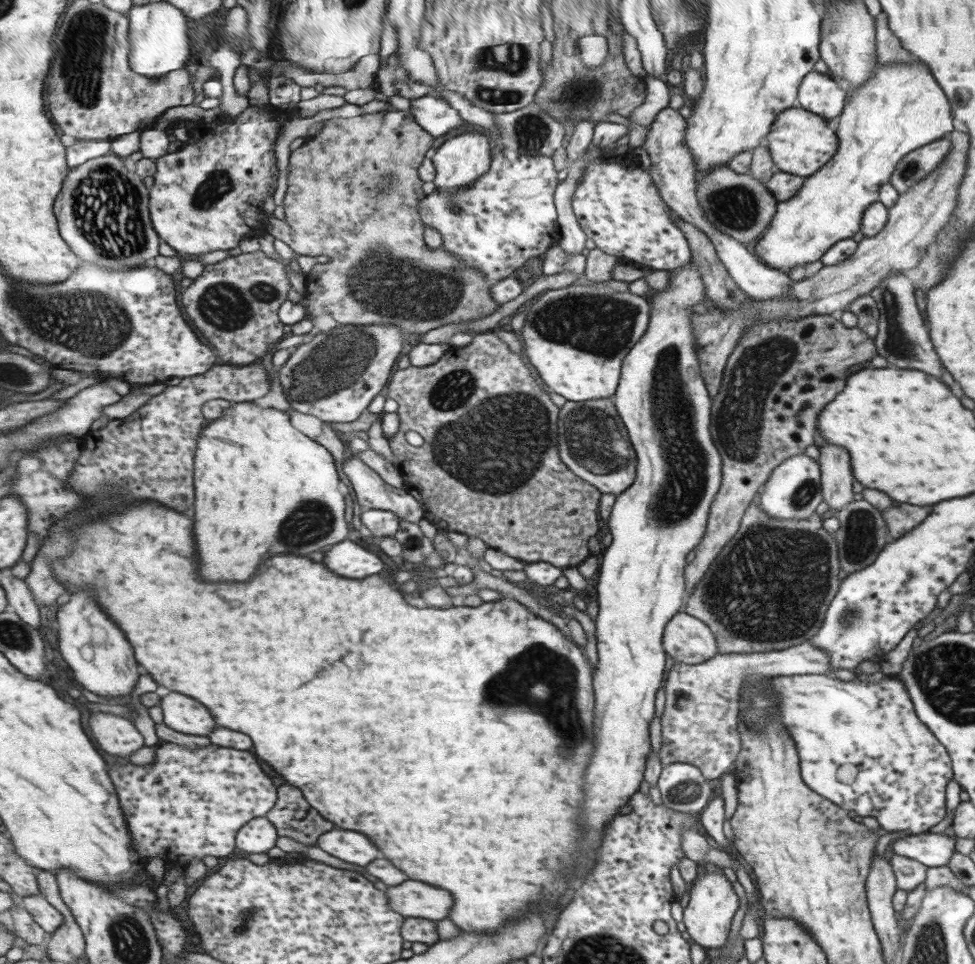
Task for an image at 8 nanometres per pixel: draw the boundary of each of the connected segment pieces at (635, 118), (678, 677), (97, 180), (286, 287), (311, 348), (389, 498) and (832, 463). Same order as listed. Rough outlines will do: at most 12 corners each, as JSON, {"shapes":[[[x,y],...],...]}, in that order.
{"shapes":[[[644,77],[644,101],[627,116],[649,125],[676,100],[659,79]],[[809,641],[675,662],[662,766],[721,778],[742,749],[737,688],[752,675],[825,675]],[[112,153],[69,172],[59,226],[111,270],[159,256],[149,190]],[[258,250],[205,265],[183,291],[219,364],[285,336],[285,266]],[[394,324],[308,335],[279,370],[294,410],[355,422],[401,354]],[[356,454],[343,471],[362,509],[388,510],[414,523],[411,494],[386,484]],[[818,441],[823,502],[839,512],[853,498],[849,454]]]}

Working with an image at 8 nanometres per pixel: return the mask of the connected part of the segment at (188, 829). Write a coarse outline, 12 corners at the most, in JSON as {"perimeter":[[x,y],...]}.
{"perimeter":[[251,752],[110,765],[143,860],[232,857],[277,786]]}

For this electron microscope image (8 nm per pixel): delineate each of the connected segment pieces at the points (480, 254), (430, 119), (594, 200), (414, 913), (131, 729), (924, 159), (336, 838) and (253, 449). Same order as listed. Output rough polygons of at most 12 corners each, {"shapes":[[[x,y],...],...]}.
{"shapes":[[[499,147],[419,212],[486,280],[553,244],[555,170]],[[437,96],[411,99],[409,111],[431,136],[462,123]],[[632,153],[591,159],[576,228],[623,263],[678,271],[690,247]],[[415,880],[388,887],[401,916],[436,921],[453,906],[449,892]],[[99,712],[91,732],[99,747],[129,758],[145,747],[130,719]],[[950,141],[911,151],[888,183],[899,194],[939,168]],[[351,830],[326,832],[325,852],[357,866],[379,858],[367,838]],[[235,402],[198,440],[211,582],[349,538],[334,453]]]}

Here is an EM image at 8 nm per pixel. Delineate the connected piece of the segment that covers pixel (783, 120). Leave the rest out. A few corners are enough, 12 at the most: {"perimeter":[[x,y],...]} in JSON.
{"perimeter":[[799,106],[764,145],[777,170],[813,175],[838,148],[829,120]]}

